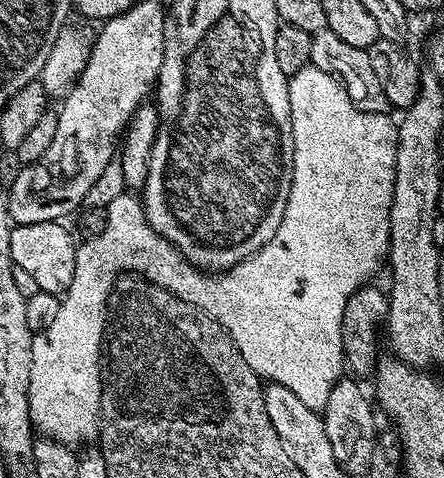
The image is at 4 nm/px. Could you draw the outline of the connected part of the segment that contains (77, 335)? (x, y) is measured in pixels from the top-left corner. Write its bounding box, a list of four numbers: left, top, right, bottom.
[29,65,397,448]

